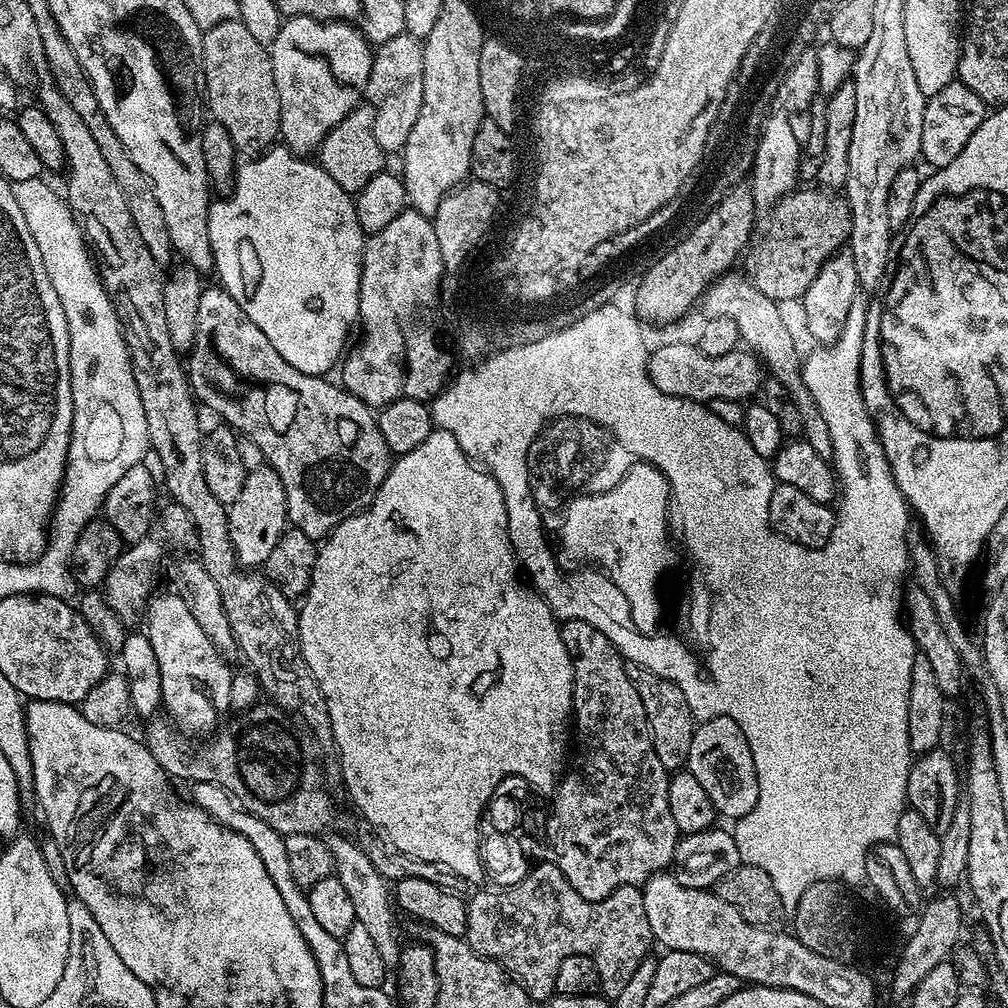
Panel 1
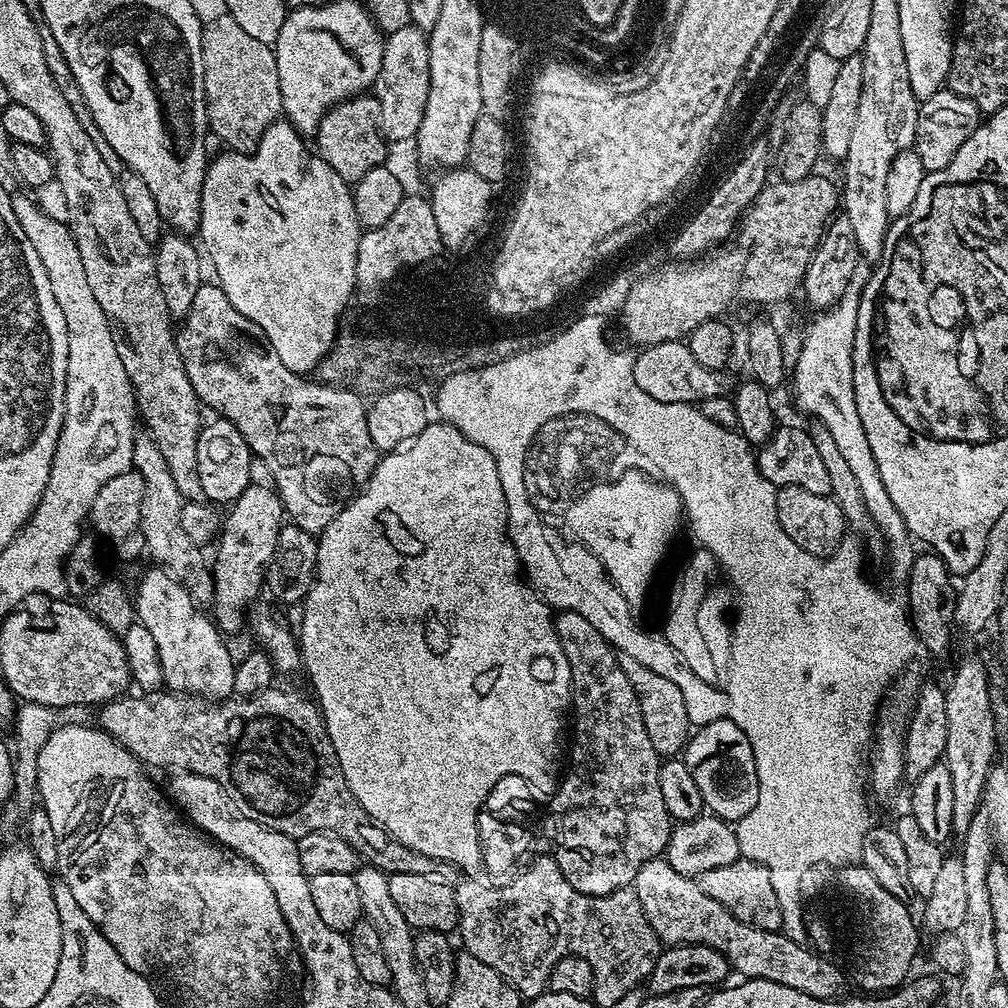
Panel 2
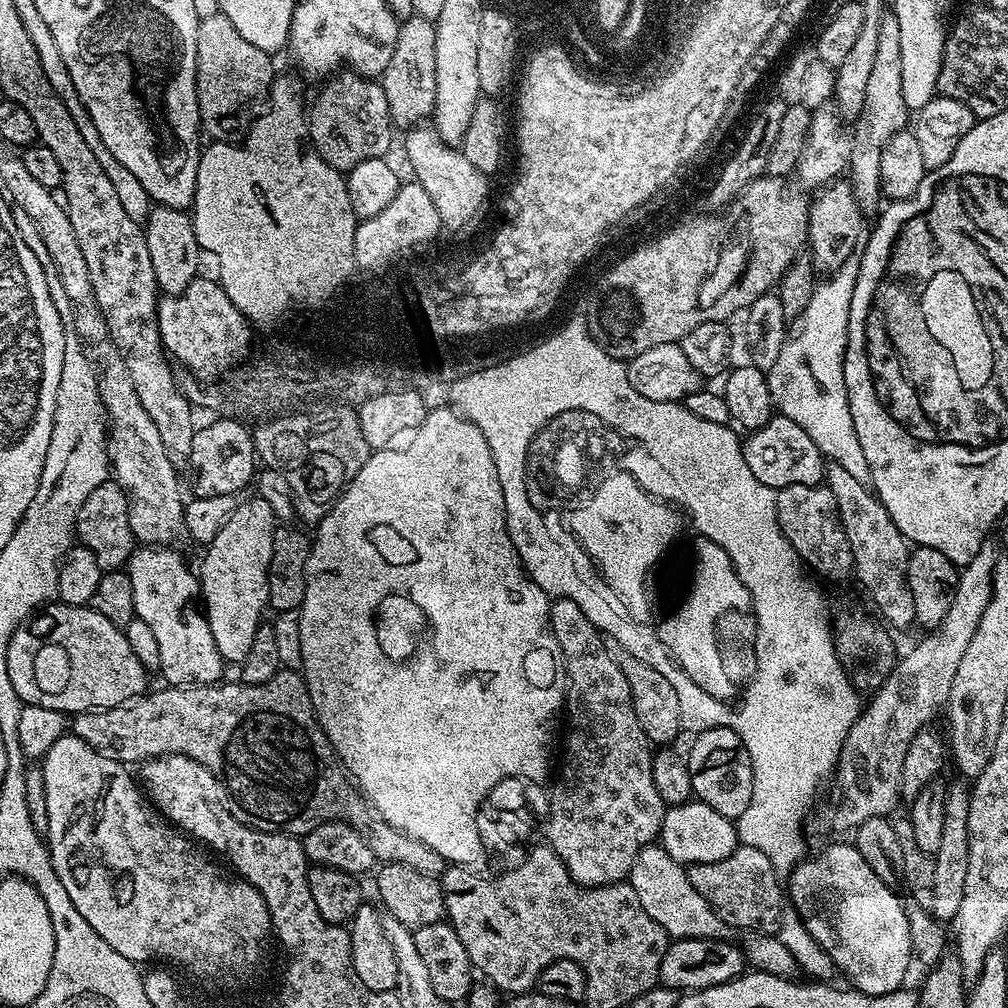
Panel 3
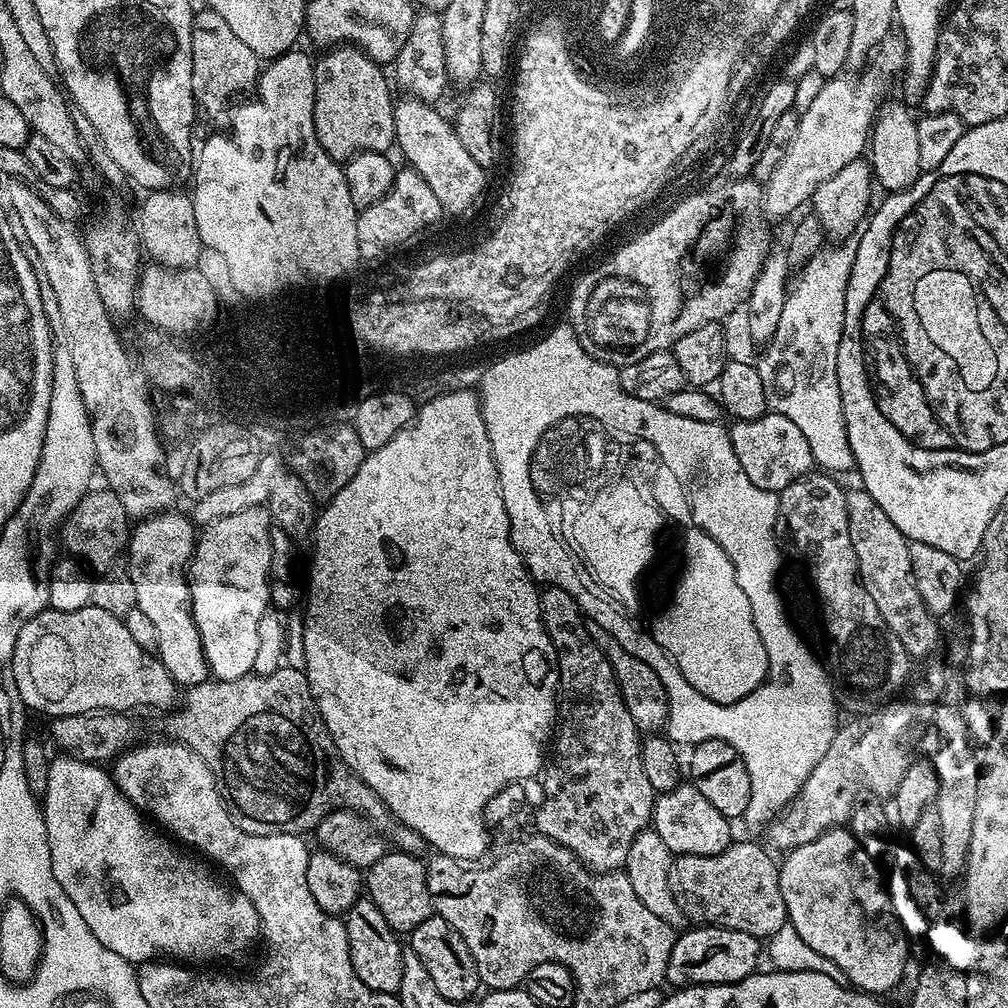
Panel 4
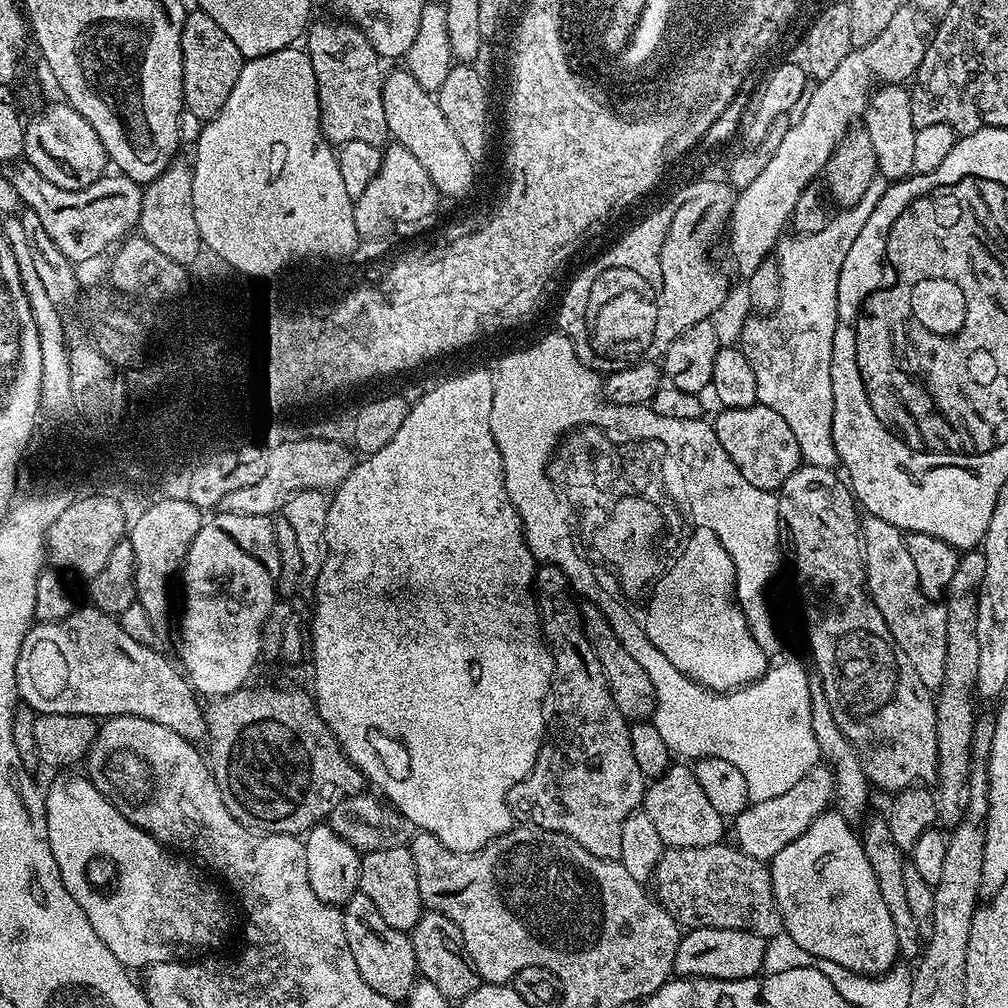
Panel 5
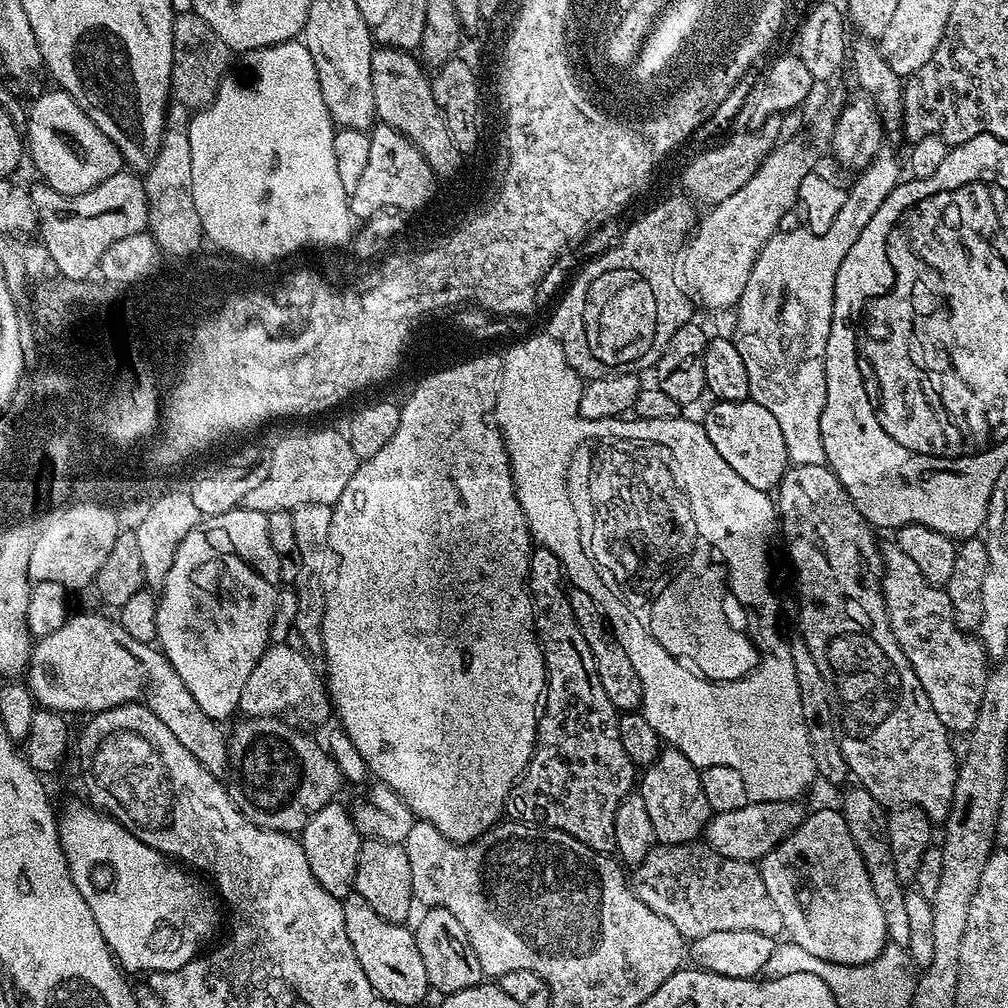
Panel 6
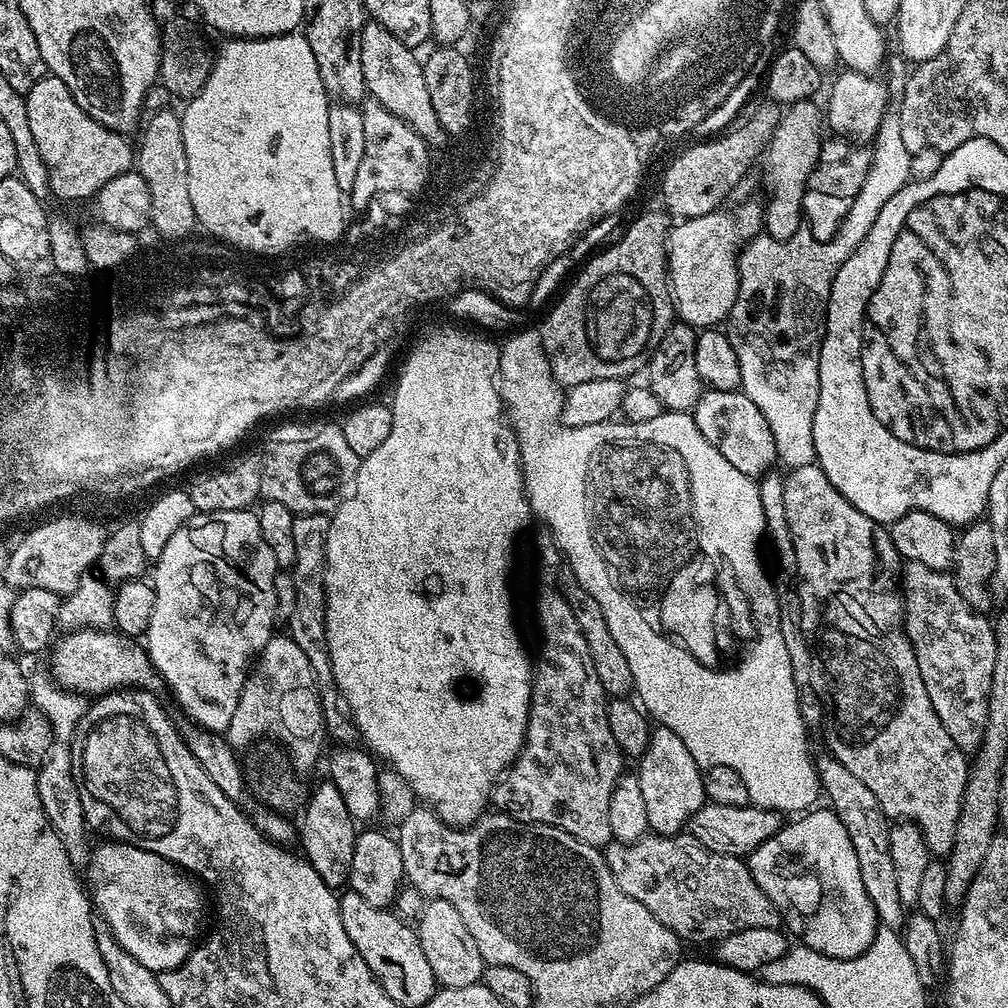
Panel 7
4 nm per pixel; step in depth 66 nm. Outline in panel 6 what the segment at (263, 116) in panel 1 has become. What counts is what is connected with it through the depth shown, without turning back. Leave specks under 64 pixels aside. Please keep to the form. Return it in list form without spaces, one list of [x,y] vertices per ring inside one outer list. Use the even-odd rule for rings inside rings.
[[[194,11],[179,13],[172,22],[172,91],[171,95],[184,108],[205,108],[216,97],[218,80],[216,64],[224,60],[226,49],[222,38],[198,18]]]

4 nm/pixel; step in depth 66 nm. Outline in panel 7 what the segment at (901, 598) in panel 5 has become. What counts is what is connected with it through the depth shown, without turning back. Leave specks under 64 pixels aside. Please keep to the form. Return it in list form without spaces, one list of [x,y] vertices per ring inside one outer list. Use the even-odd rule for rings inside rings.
[[[907,562],[902,568],[904,629],[918,658],[922,686],[930,694],[934,714],[942,718],[946,734],[954,738],[965,754],[980,747],[990,702],[990,682],[994,678],[996,629],[987,615],[975,612],[956,592],[948,572],[935,572],[922,562]]]

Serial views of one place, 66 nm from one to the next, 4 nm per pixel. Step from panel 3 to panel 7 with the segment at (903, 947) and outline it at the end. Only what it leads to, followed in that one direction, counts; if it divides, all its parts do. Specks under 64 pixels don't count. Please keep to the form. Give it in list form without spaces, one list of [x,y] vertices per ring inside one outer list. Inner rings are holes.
[[[817,807],[815,810],[805,811],[799,818],[793,819],[796,820],[793,824],[785,823],[781,826],[773,836],[766,838],[766,842],[762,842],[762,846],[758,846],[758,850],[754,850],[747,856],[746,863],[750,870],[750,874],[754,878],[754,882],[758,882],[758,886],[762,886],[766,898],[770,898],[770,902],[774,902],[774,906],[780,912],[783,927],[787,929],[793,937],[796,935],[797,938],[800,939],[797,941],[799,941],[803,947],[818,950],[830,958],[853,960],[854,957],[862,955],[874,942],[878,927],[876,911],[870,902],[870,894],[866,894],[866,886],[862,886],[862,873],[858,870],[858,857],[854,854],[854,845],[850,842],[850,834],[846,834],[846,826],[842,826],[842,822],[836,817],[835,812],[829,810],[827,807],[824,807],[825,809],[819,808],[820,807]]]

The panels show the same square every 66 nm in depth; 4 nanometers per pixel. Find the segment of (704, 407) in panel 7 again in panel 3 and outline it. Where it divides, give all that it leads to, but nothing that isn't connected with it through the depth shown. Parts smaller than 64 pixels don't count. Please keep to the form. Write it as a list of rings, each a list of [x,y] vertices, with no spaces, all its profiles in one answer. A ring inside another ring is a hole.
[[[776,414],[770,422],[766,422],[766,426],[751,433],[747,439],[742,444],[746,466],[750,466],[750,474],[754,474],[758,482],[775,489],[795,484],[814,486],[825,483],[826,458],[818,446],[814,446],[814,438],[810,438],[810,434],[806,434],[798,422]]]

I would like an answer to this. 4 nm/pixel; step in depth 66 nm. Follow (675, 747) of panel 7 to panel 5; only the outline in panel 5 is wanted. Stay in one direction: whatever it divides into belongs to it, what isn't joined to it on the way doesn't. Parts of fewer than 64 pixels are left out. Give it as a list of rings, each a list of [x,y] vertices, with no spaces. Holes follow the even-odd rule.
[[[684,762],[673,763],[645,787],[642,811],[654,822],[660,843],[669,848],[710,846],[721,843],[726,836],[725,817],[710,806],[706,794],[702,794],[702,786],[698,786],[695,771]]]

